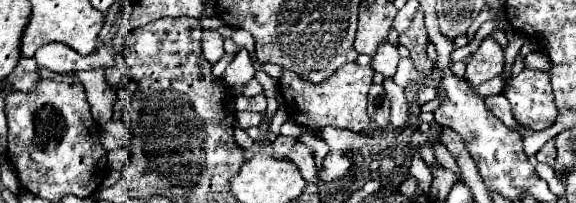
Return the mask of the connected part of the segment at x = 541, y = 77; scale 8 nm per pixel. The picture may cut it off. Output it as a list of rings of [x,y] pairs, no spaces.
[[[524,69],[518,77],[506,79],[504,97],[512,105],[512,115],[518,123],[530,129],[550,127],[558,115],[552,85],[546,71]]]

